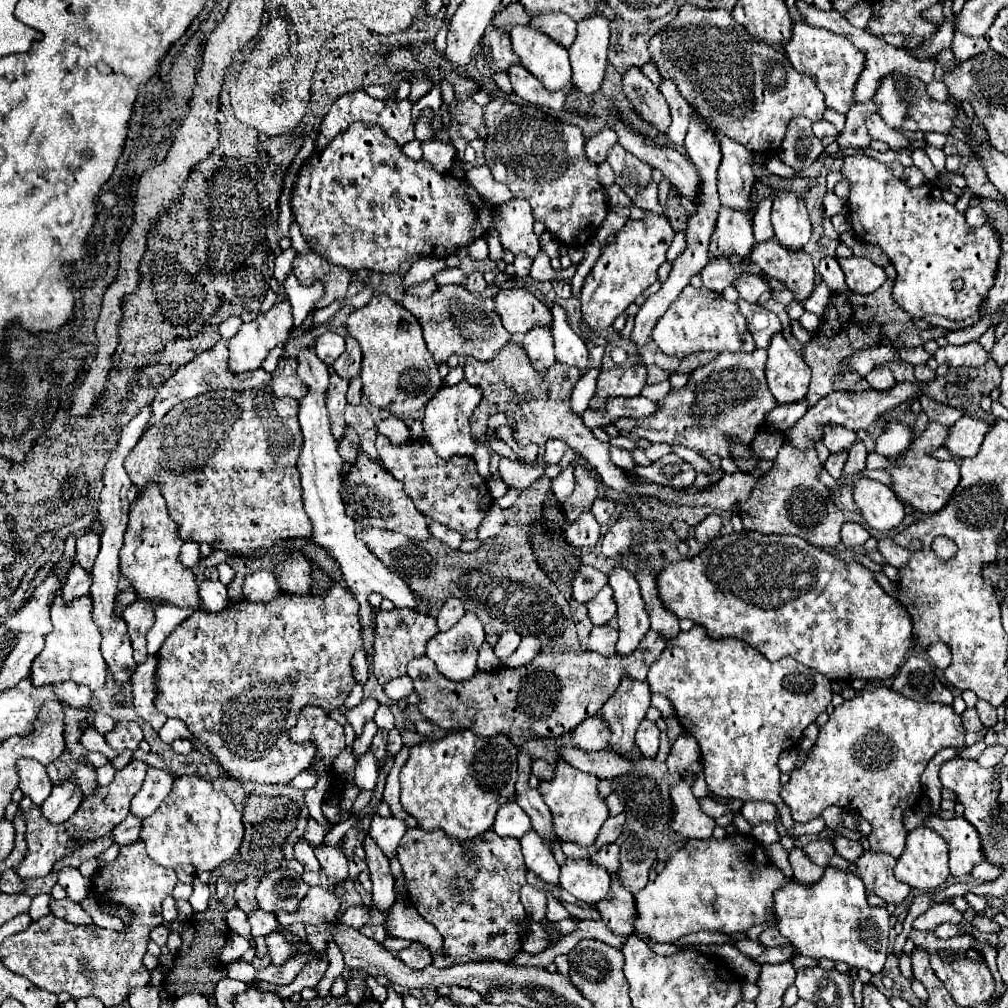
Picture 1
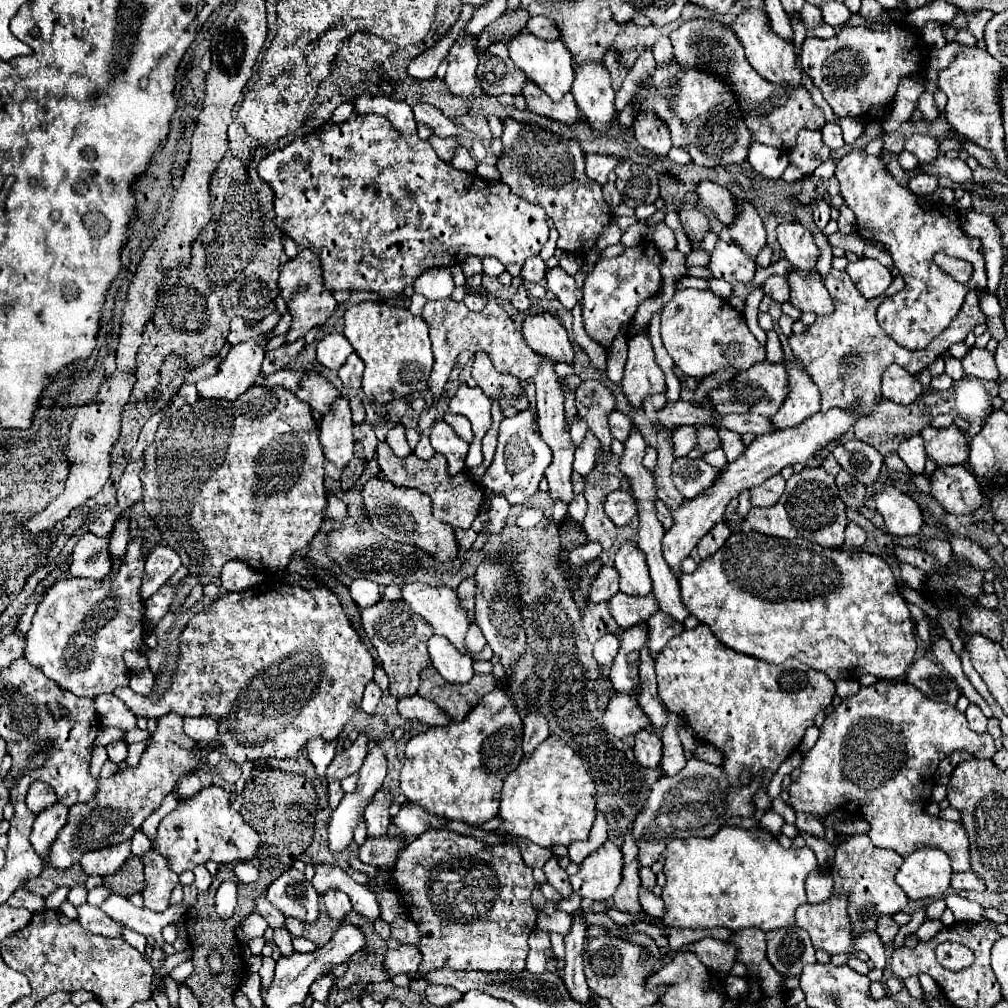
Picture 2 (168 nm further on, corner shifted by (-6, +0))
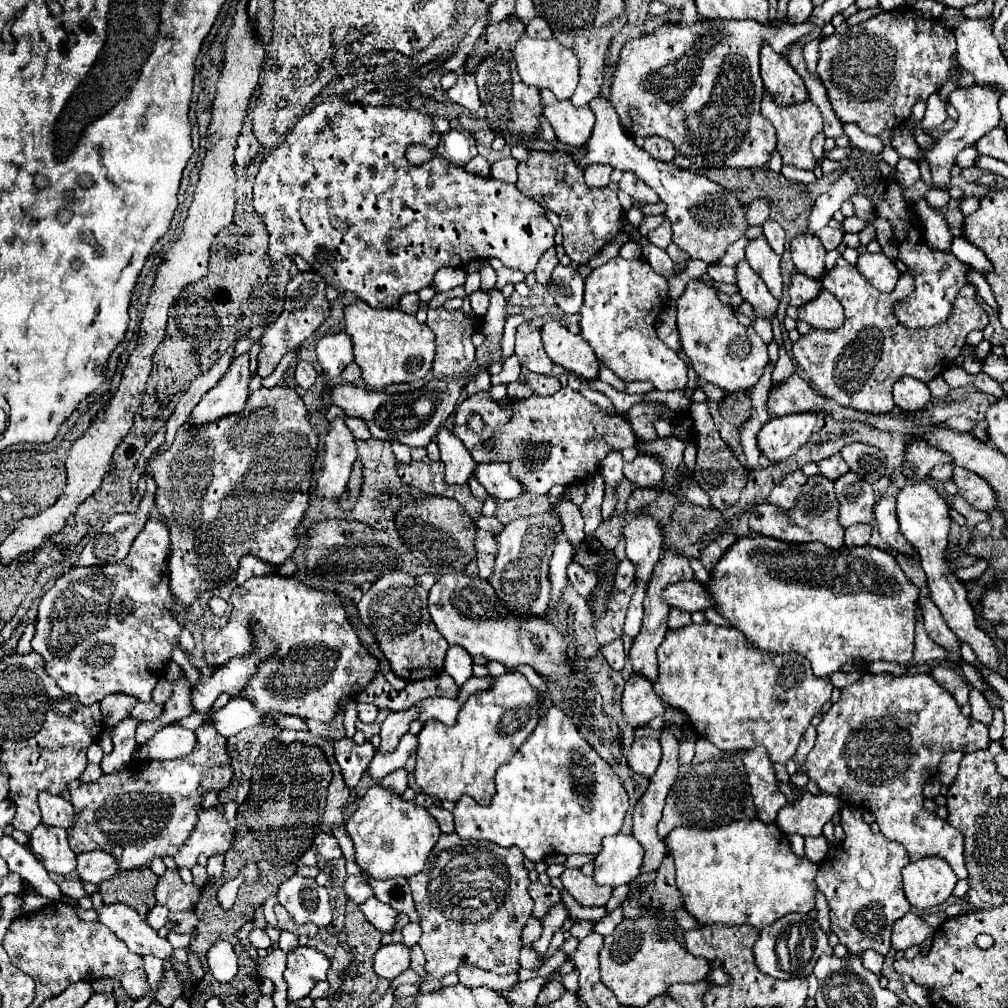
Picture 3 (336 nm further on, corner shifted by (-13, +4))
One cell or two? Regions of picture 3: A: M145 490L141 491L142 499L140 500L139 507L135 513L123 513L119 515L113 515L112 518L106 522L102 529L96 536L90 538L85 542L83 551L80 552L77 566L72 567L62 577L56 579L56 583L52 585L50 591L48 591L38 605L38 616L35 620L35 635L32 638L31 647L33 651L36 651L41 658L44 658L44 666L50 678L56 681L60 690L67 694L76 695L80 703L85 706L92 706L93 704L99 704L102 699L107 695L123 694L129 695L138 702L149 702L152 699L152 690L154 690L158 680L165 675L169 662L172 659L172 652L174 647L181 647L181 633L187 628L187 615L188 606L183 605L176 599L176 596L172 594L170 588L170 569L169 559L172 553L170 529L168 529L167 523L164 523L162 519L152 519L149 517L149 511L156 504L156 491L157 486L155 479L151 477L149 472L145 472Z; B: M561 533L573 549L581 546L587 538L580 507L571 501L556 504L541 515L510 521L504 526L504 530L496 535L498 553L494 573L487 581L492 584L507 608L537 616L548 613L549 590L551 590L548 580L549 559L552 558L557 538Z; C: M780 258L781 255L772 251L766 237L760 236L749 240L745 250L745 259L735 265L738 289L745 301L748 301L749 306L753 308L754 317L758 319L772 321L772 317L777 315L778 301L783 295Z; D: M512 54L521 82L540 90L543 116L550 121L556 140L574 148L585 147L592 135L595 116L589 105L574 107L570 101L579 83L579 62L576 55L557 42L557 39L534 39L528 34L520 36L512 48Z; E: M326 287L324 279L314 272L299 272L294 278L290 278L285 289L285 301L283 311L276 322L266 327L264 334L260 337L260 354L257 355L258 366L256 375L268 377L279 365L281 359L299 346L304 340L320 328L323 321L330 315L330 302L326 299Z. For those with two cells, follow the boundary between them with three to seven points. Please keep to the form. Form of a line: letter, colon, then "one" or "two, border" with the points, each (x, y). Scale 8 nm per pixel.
A: two, border (149, 517), (132, 540), (123, 558), (107, 564), (77, 566)
B: two, border (551, 508), (560, 516), (562, 532)
C: two, border (745, 259), (748, 265), (763, 280), (767, 291), (777, 302)
D: two, border (540, 90), (548, 89), (560, 100), (569, 100)
E: one

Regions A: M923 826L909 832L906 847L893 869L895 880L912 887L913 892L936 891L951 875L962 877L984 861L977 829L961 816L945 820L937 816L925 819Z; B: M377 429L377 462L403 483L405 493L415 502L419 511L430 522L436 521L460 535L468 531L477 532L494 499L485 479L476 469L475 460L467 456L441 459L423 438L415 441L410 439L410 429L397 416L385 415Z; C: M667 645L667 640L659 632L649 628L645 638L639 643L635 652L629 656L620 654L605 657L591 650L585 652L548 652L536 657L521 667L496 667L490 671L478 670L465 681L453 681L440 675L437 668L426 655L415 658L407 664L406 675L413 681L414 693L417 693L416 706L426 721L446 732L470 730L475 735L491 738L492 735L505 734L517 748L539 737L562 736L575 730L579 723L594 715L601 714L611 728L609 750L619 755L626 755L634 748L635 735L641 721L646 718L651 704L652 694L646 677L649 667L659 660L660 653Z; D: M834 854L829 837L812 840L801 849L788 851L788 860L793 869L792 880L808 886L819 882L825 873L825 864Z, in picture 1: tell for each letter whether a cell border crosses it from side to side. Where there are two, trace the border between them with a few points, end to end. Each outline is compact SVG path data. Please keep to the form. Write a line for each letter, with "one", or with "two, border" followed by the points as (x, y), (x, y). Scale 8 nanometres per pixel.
A: two, border (923, 826), (937, 832), (946, 843), (949, 854), (950, 874)
B: two, border (377, 432), (380, 432), (394, 444), (410, 439)
C: two, border (645, 681), (625, 675), (599, 709), (600, 713)
D: two, border (802, 849), (809, 859), (824, 864)

